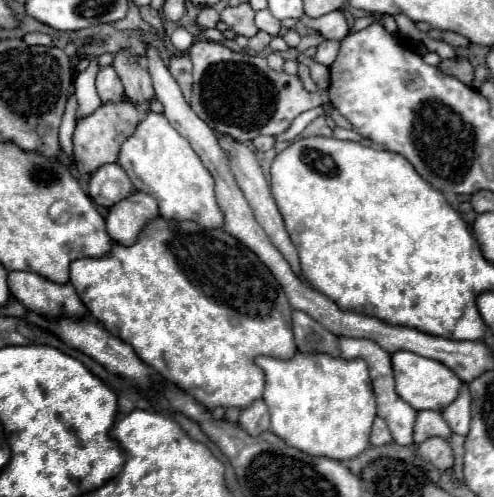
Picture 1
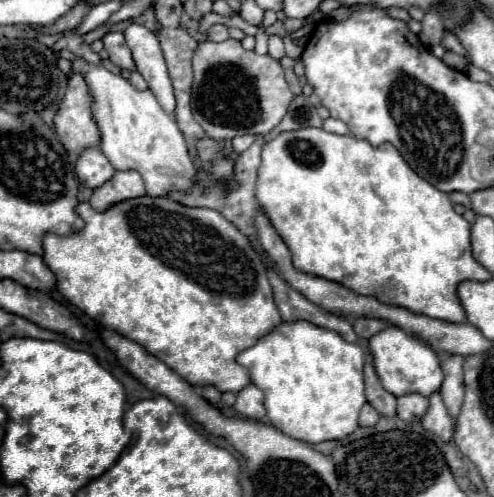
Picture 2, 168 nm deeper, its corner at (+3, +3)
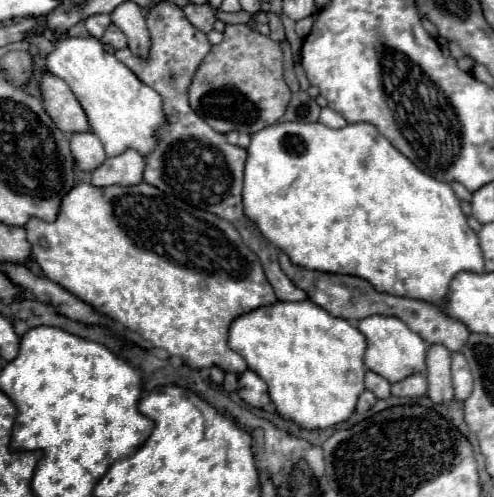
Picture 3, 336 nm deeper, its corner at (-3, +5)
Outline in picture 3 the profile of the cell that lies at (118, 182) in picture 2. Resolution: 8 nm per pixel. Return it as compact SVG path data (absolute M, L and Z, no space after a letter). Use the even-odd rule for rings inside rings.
M127 149L119 157L107 157L99 169L91 171L91 183L97 187L137 185L143 181L143 157L135 149Z

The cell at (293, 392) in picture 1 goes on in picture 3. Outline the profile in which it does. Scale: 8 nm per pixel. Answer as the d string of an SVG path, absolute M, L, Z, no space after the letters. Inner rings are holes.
M275 301L271 305L253 309L245 315L239 315L229 325L229 347L237 351L247 367L269 385L271 401L277 405L277 413L283 419L291 419L305 429L327 429L343 423L355 411L357 399L365 389L365 337L355 327L355 323L333 317L321 305L313 301Z

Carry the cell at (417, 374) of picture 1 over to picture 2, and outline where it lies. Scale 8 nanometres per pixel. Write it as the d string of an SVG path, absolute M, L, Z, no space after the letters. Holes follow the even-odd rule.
M391 325L383 329L381 333L373 335L369 339L369 349L373 353L373 363L377 369L377 375L383 383L383 387L397 395L409 395L409 393L421 393L425 397L437 393L443 383L443 371L441 371L441 357L435 353L429 345L421 343L417 337L407 335L403 329Z

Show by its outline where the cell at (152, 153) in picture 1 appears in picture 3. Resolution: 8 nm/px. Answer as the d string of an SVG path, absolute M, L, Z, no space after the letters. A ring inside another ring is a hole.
M63 37L61 41L53 41L53 51L47 53L45 57L45 63L47 63L47 69L49 73L53 73L55 77L63 79L73 95L77 97L77 101L81 103L85 115L87 115L87 121L89 121L89 127L91 127L91 133L95 133L103 147L105 147L105 153L109 157L113 155L119 155L123 153L125 149L137 149L141 155L147 155L155 149L155 137L153 133L165 123L165 117L163 117L163 109L161 109L161 97L147 85L143 85L135 73L131 73L131 69L127 69L115 55L109 55L101 41L95 39L95 37Z

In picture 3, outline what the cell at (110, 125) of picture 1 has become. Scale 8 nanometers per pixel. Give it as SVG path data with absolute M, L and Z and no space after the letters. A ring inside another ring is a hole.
M43 71L39 91L41 91L43 107L45 107L47 115L55 121L55 125L63 133L71 135L71 133L79 133L79 131L89 131L87 117L85 117L79 101L75 99L75 95L71 93L69 85L63 79Z

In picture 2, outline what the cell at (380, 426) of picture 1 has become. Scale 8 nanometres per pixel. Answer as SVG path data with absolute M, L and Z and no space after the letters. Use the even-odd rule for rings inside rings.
M367 403L363 409L361 409L361 415L359 415L359 425L361 427L375 427L379 423L381 415L377 411L373 411L373 407Z

